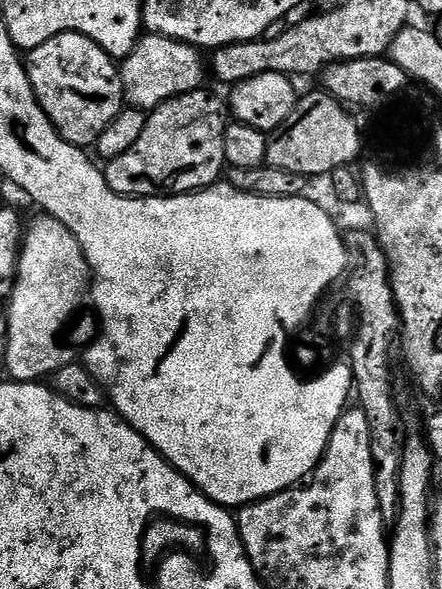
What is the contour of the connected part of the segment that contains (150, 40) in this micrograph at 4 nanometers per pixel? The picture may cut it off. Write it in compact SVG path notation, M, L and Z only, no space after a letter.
M142 34L135 49L120 64L121 80L126 100L134 108L152 109L168 99L178 99L198 90L207 79L207 63L201 60L202 52L190 43L180 43L162 35Z

